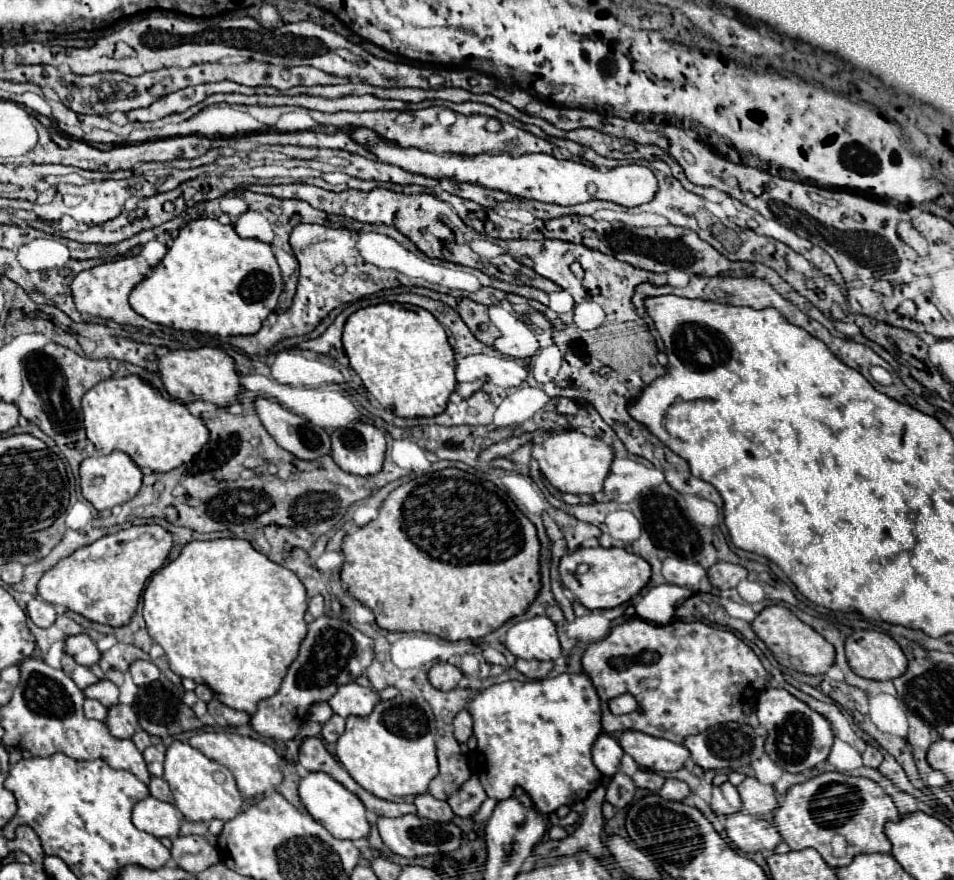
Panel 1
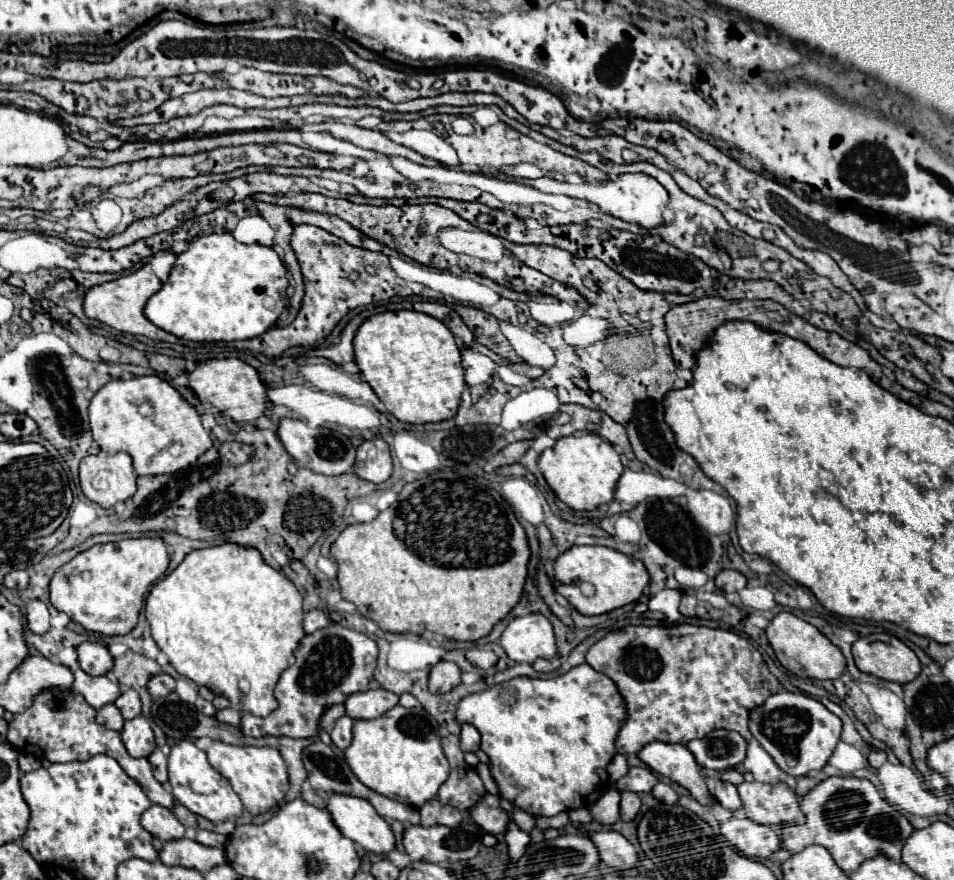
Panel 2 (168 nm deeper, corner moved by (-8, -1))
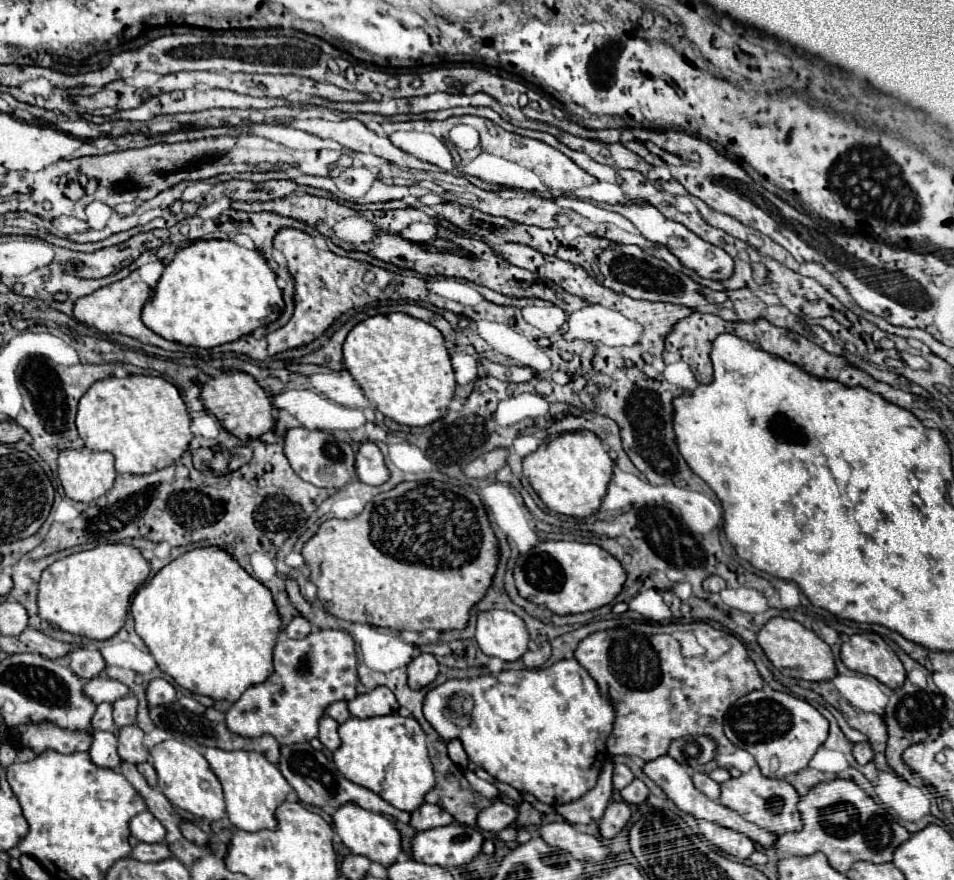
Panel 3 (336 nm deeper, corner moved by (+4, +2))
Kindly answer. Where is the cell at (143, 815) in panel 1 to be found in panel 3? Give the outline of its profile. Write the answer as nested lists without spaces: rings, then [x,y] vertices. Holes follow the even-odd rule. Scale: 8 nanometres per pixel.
[[[143,810],[141,814],[137,814],[131,820],[131,834],[139,840],[139,842],[163,842],[165,840],[165,826],[147,810]]]

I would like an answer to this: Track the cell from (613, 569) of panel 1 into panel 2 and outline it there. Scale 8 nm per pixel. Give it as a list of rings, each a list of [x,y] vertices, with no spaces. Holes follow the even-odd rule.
[[[573,545],[571,549],[561,553],[553,561],[553,573],[555,575],[553,575],[551,583],[553,583],[555,593],[563,595],[581,615],[603,615],[617,607],[633,603],[643,595],[643,591],[649,583],[649,573],[639,559],[619,553],[617,549],[595,547],[595,545]],[[581,581],[595,585],[593,597],[585,597],[581,593],[581,589],[579,589]]]

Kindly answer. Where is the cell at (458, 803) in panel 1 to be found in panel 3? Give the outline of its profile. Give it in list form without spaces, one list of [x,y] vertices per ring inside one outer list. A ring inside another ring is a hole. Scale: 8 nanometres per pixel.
[[[493,802],[491,806],[483,808],[483,812],[479,812],[479,816],[477,816],[477,828],[483,830],[483,832],[497,834],[505,826],[513,824],[515,818],[517,818],[517,812],[515,812],[513,806],[503,804],[503,802]]]

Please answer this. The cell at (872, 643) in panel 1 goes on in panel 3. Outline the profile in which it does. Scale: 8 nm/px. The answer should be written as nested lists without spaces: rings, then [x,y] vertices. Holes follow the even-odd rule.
[[[875,632],[853,634],[841,646],[841,660],[849,670],[873,676],[889,688],[899,688],[907,678],[893,648]]]

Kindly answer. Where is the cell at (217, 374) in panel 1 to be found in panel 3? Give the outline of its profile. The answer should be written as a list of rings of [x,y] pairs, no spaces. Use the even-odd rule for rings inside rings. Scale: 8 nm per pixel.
[[[241,370],[221,372],[219,376],[211,376],[205,384],[201,384],[201,400],[205,408],[219,418],[223,428],[241,440],[259,438],[263,432],[271,430],[275,424],[273,414],[271,414],[273,404],[267,392],[255,382],[251,374],[241,372]]]

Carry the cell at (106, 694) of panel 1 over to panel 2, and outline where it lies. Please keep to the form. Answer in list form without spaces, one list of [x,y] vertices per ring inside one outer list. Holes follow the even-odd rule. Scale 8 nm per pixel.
[[[123,689],[123,695],[115,701],[115,705],[123,713],[123,719],[135,719],[141,715],[141,699],[133,689]]]

